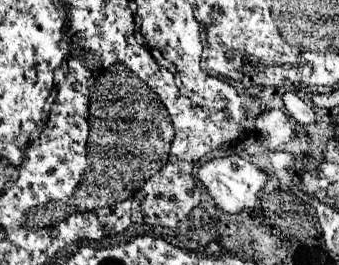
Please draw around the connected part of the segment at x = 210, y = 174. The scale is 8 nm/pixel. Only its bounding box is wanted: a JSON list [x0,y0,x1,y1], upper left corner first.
[198,156,268,214]

